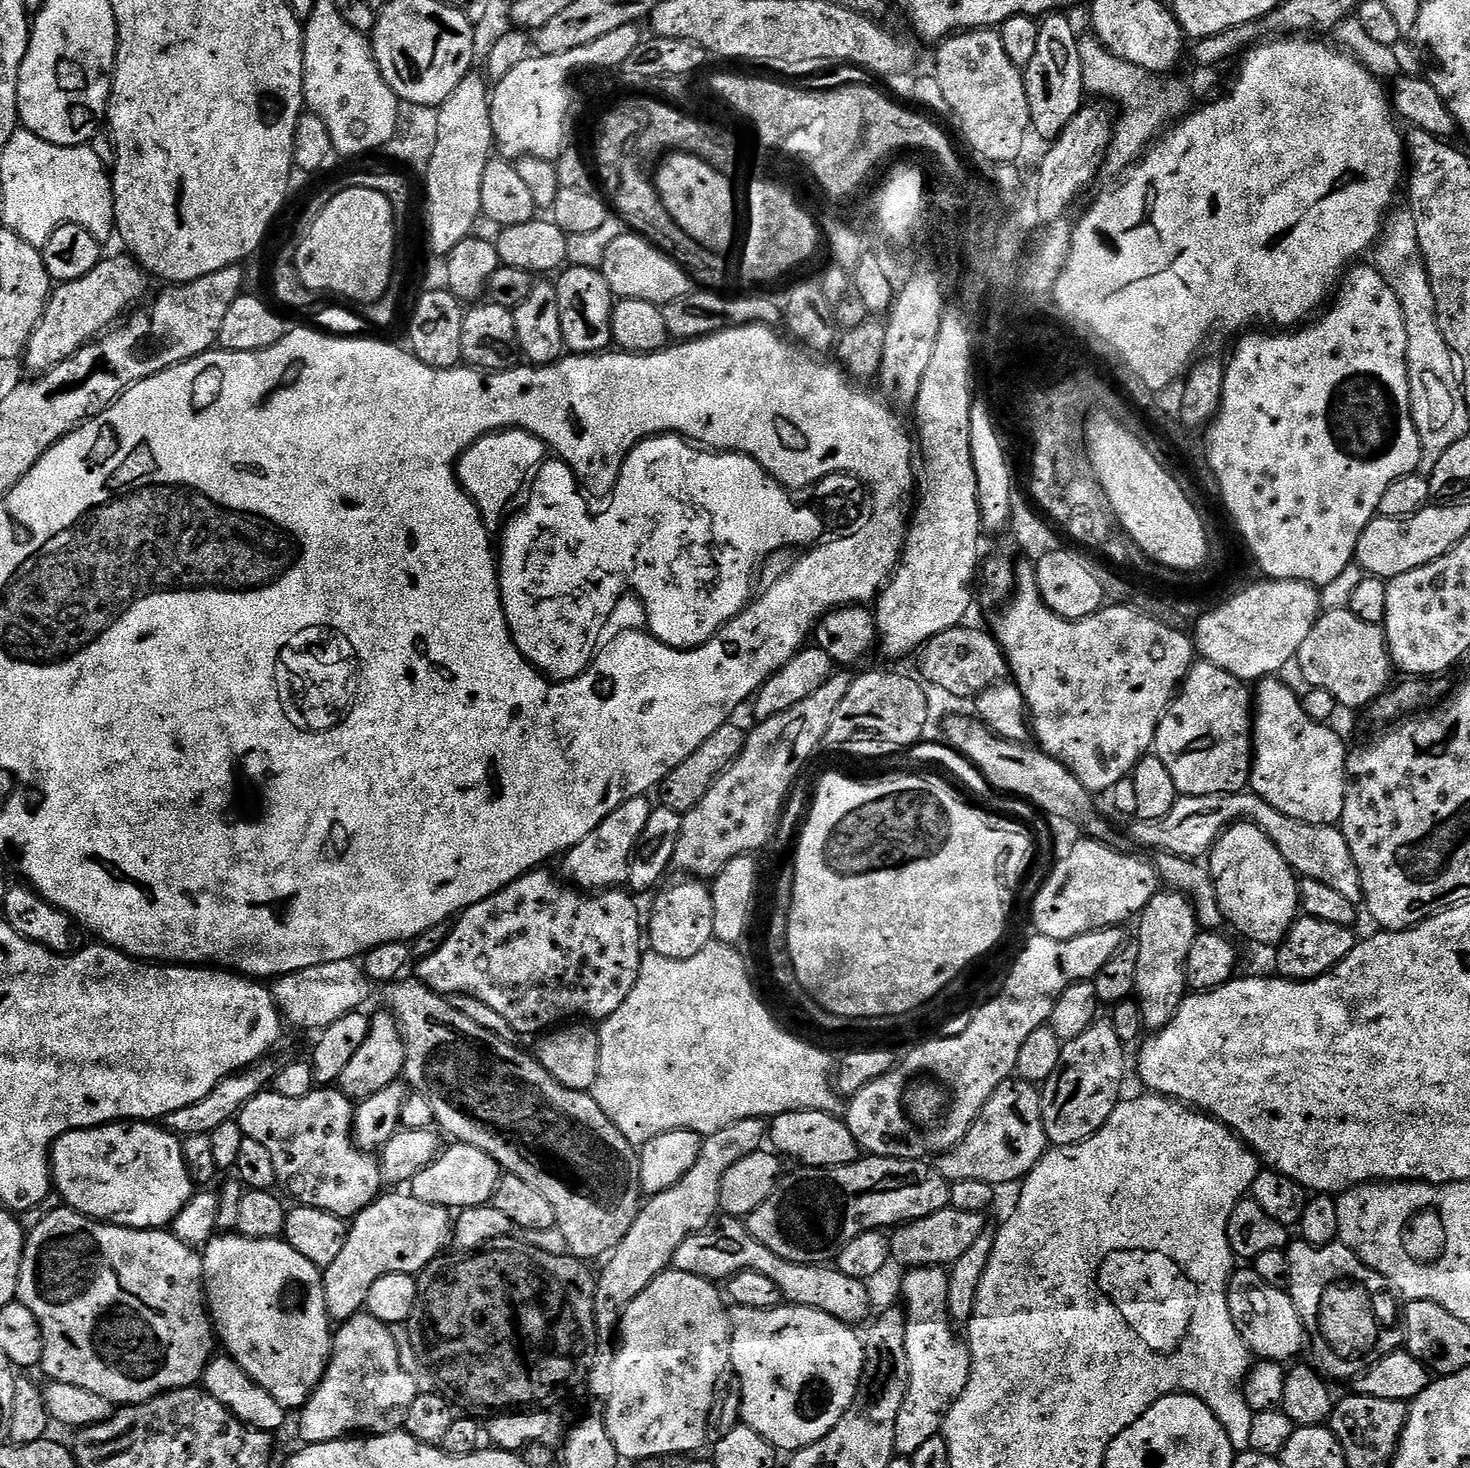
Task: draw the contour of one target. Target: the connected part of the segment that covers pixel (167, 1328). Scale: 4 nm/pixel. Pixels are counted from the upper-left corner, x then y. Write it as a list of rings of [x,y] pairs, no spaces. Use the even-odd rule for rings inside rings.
[[[59,1206],[53,1212],[48,1212],[33,1228],[27,1233],[24,1242],[24,1257],[22,1258],[22,1266],[20,1267],[20,1277],[18,1278],[18,1286],[16,1287],[16,1295],[19,1303],[26,1306],[26,1310],[30,1310],[30,1314],[34,1314],[34,1318],[40,1320],[40,1329],[42,1330],[42,1342],[44,1343],[44,1353],[39,1362],[39,1367],[44,1368],[44,1372],[48,1375],[49,1381],[57,1380],[58,1382],[66,1382],[70,1386],[78,1386],[82,1390],[90,1390],[94,1394],[99,1394],[101,1398],[106,1398],[114,1406],[123,1406],[125,1404],[141,1404],[147,1400],[153,1400],[155,1396],[161,1396],[164,1392],[172,1392],[175,1388],[190,1388],[199,1385],[204,1378],[206,1366],[214,1359],[214,1351],[212,1352],[212,1340],[214,1344],[214,1325],[212,1317],[209,1313],[206,1303],[206,1293],[204,1290],[204,1257],[193,1245],[182,1242],[176,1233],[171,1230],[161,1230],[158,1228],[123,1228],[117,1224],[105,1224],[103,1220],[91,1220],[89,1216],[83,1216],[82,1213],[76,1212],[67,1206]]]

